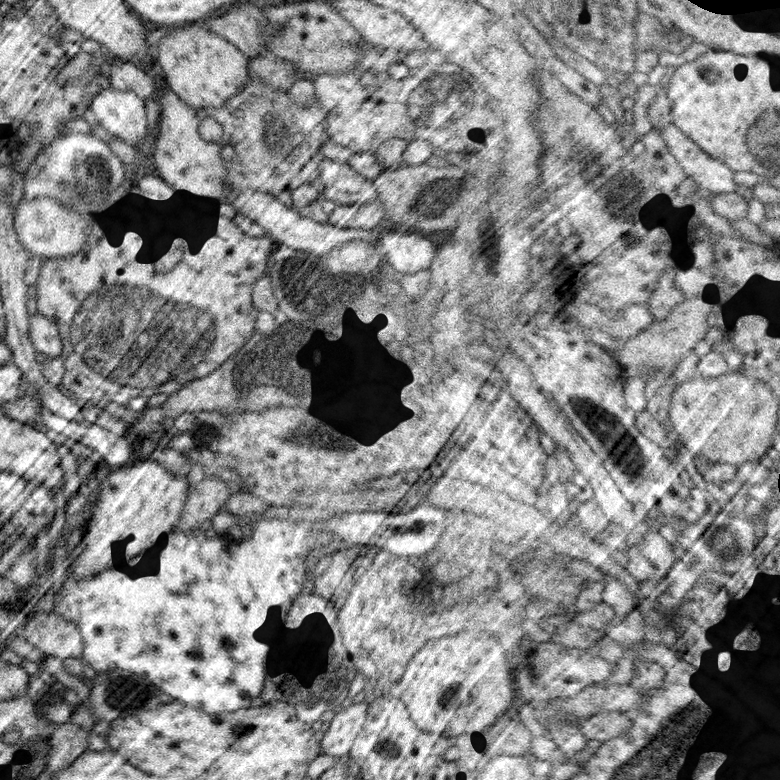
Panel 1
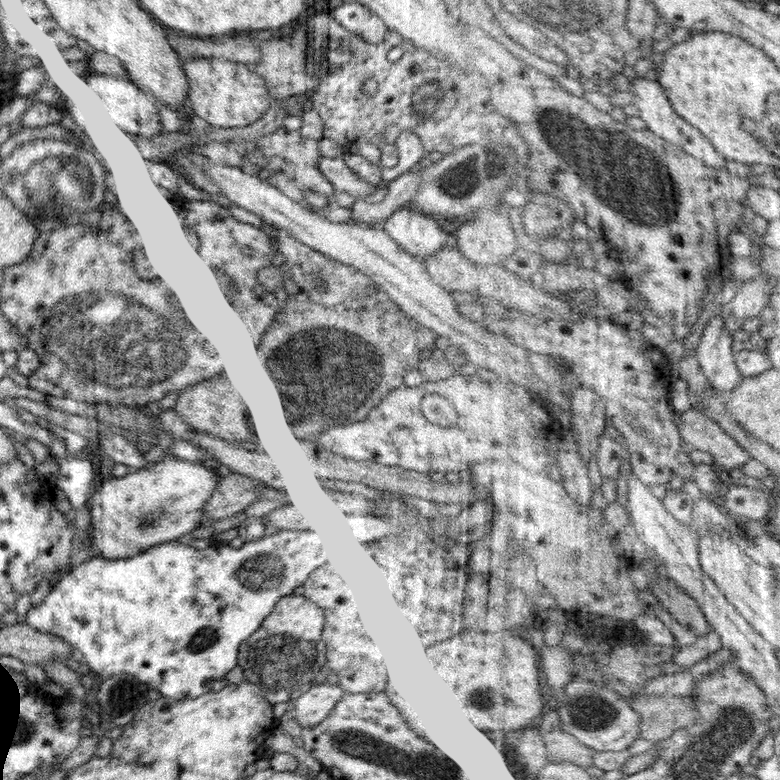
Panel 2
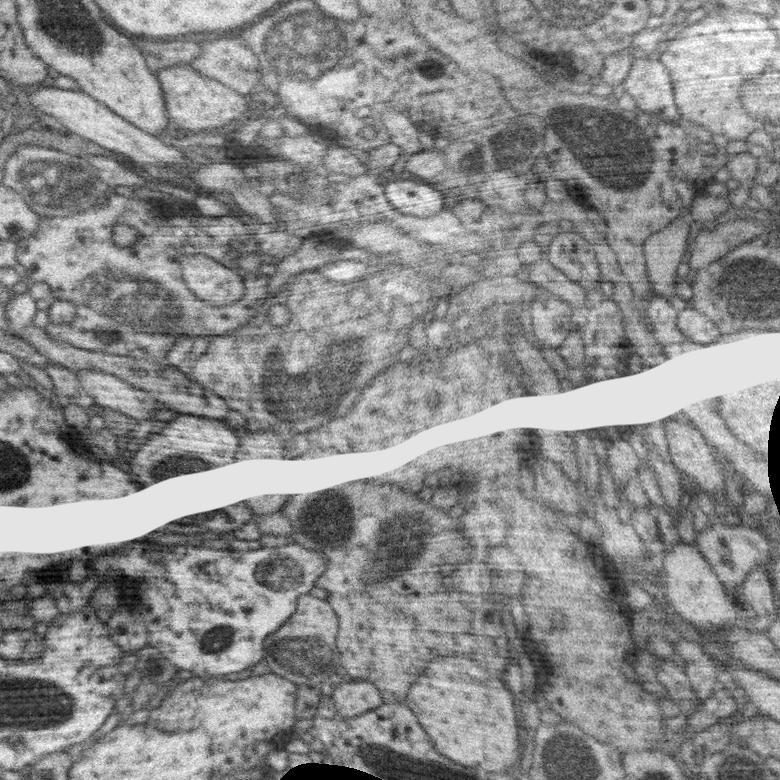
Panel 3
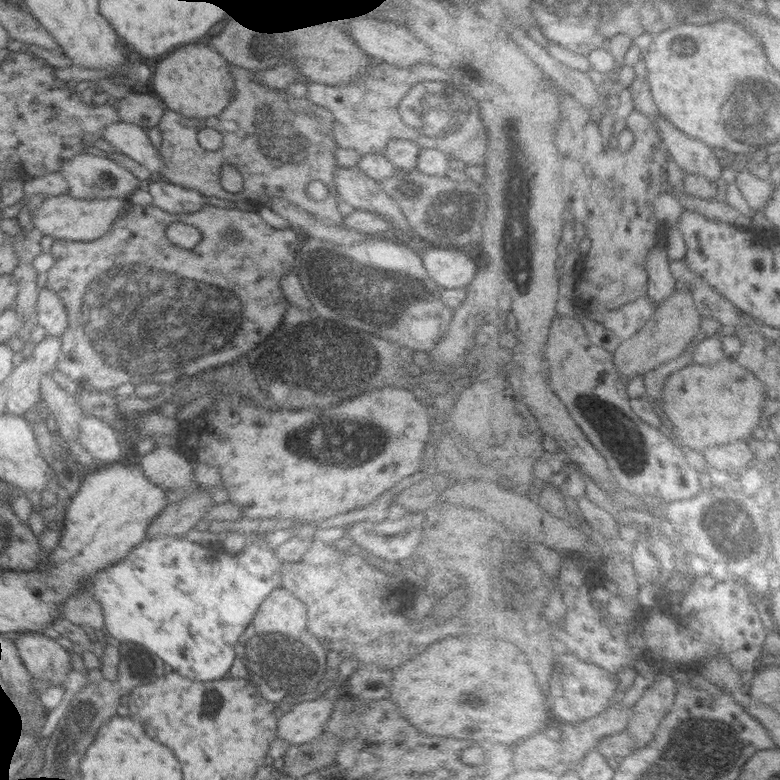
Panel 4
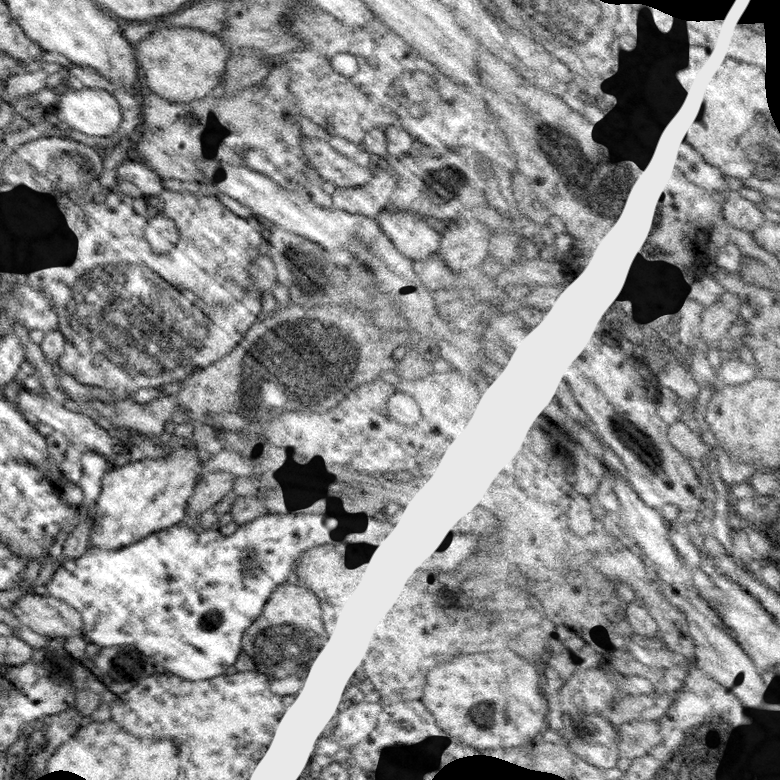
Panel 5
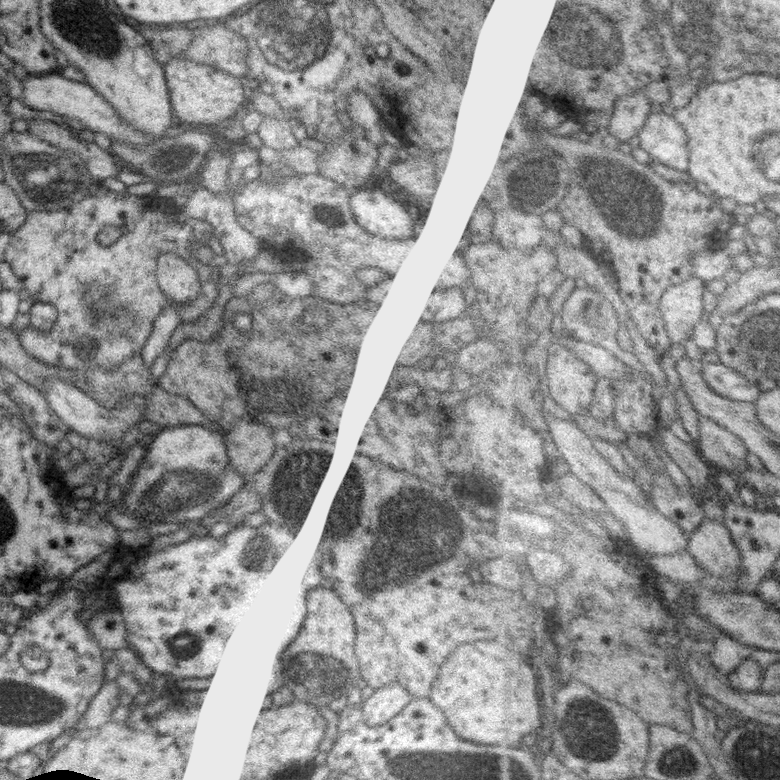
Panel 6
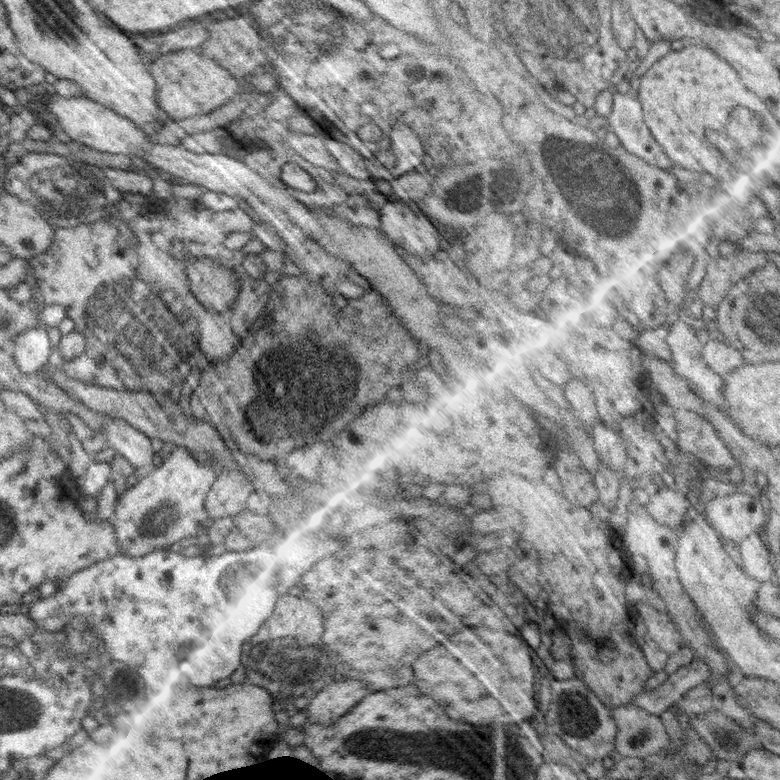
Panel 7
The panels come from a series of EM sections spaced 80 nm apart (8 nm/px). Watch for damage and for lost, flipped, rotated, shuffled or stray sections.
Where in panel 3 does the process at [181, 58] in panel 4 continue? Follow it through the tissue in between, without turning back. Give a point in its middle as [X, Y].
[198, 103]

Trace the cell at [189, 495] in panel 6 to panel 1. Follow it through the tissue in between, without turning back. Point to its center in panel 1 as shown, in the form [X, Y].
[139, 504]

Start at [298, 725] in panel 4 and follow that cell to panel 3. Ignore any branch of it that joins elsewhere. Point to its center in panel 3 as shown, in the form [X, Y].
[351, 698]

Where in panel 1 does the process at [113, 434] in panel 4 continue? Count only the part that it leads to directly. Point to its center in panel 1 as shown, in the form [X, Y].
[113, 448]

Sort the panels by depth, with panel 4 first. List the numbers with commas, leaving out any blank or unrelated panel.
4, 1, 5, 2, 7, 3, 6

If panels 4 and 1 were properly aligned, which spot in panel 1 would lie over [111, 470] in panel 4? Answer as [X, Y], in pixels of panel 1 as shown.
[129, 473]

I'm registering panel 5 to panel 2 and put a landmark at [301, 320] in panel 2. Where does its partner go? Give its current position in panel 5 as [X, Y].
[286, 315]

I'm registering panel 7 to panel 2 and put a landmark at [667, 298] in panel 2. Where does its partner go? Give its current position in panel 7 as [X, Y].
[633, 288]

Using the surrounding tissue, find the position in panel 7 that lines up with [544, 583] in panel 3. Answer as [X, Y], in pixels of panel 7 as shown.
[567, 557]

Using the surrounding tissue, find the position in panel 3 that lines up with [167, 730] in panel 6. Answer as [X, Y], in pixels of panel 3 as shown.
[197, 721]

